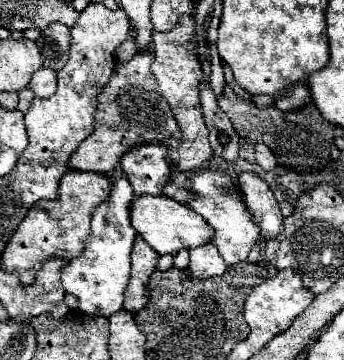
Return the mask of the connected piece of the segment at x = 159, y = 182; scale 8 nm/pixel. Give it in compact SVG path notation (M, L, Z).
M148 143L130 149L122 157L122 171L128 177L134 195L162 195L170 181L170 165L166 161L166 145Z

